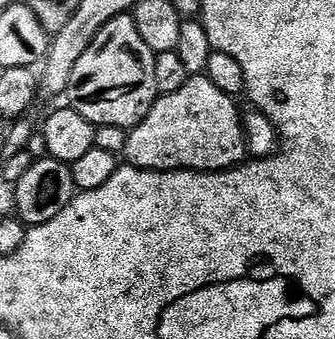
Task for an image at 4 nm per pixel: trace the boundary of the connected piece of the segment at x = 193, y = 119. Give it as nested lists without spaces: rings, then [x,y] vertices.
[[[206,74],[196,75],[188,78],[185,85],[181,85],[181,89],[177,89],[177,93],[169,93],[168,95],[160,95],[155,103],[149,109],[149,113],[139,124],[130,128],[127,137],[127,149],[125,159],[132,167],[143,167],[147,171],[227,171],[230,167],[238,167],[240,163],[248,158],[247,137],[243,129],[243,117],[241,107],[238,107],[213,80],[207,79]]]

